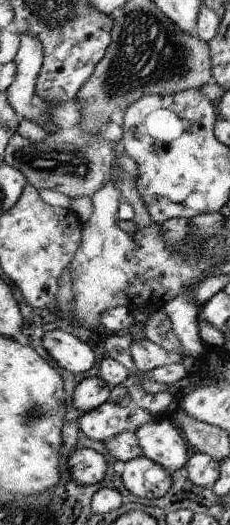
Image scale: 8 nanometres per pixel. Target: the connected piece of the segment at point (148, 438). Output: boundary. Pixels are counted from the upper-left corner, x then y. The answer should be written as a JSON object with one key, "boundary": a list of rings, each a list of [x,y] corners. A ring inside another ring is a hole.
{"boundary":[[[151,416],[147,423],[137,429],[135,435],[140,441],[142,456],[163,466],[172,474],[173,471],[184,469],[192,450],[189,442],[171,422],[171,416]]]}

